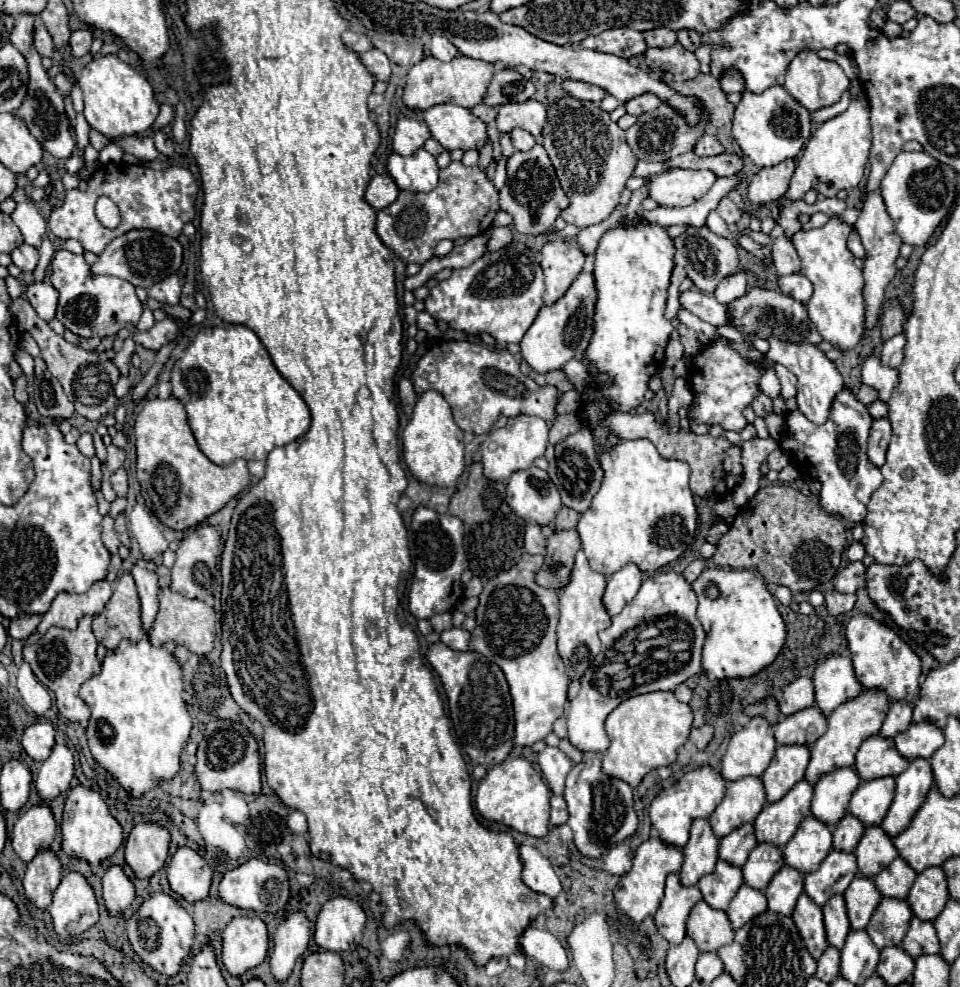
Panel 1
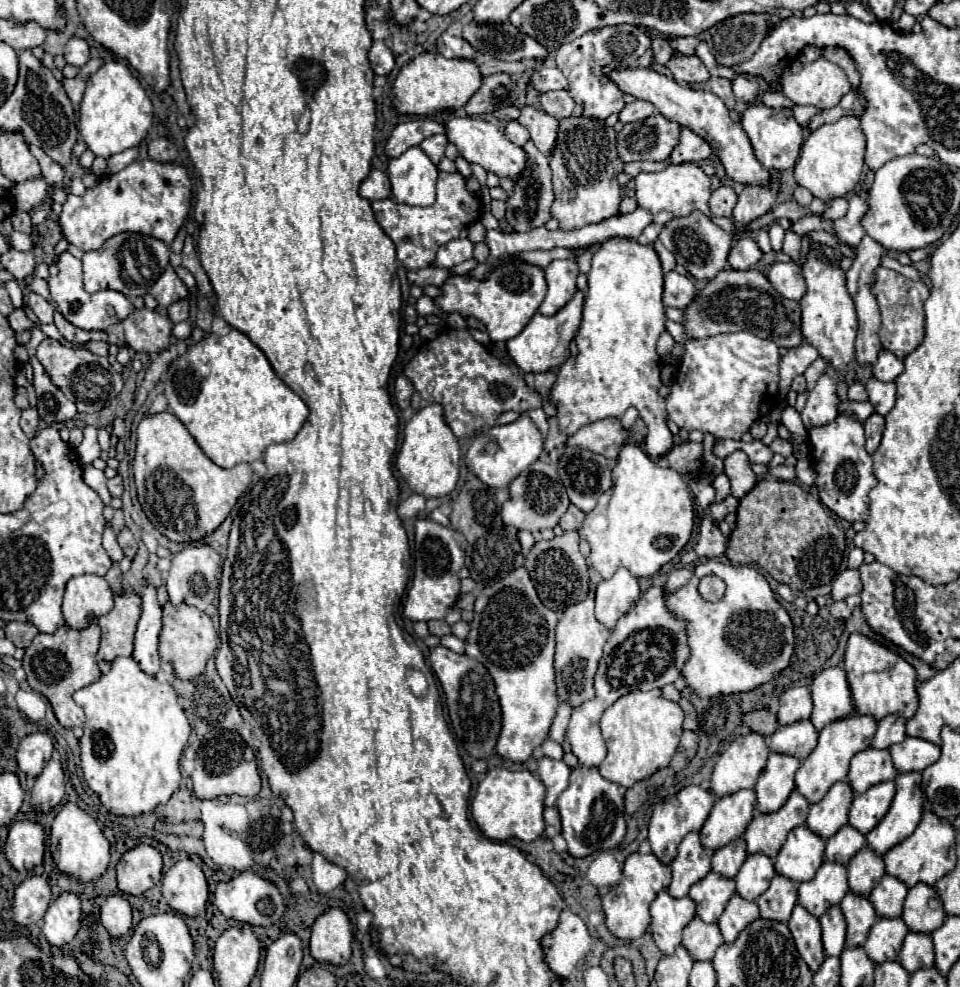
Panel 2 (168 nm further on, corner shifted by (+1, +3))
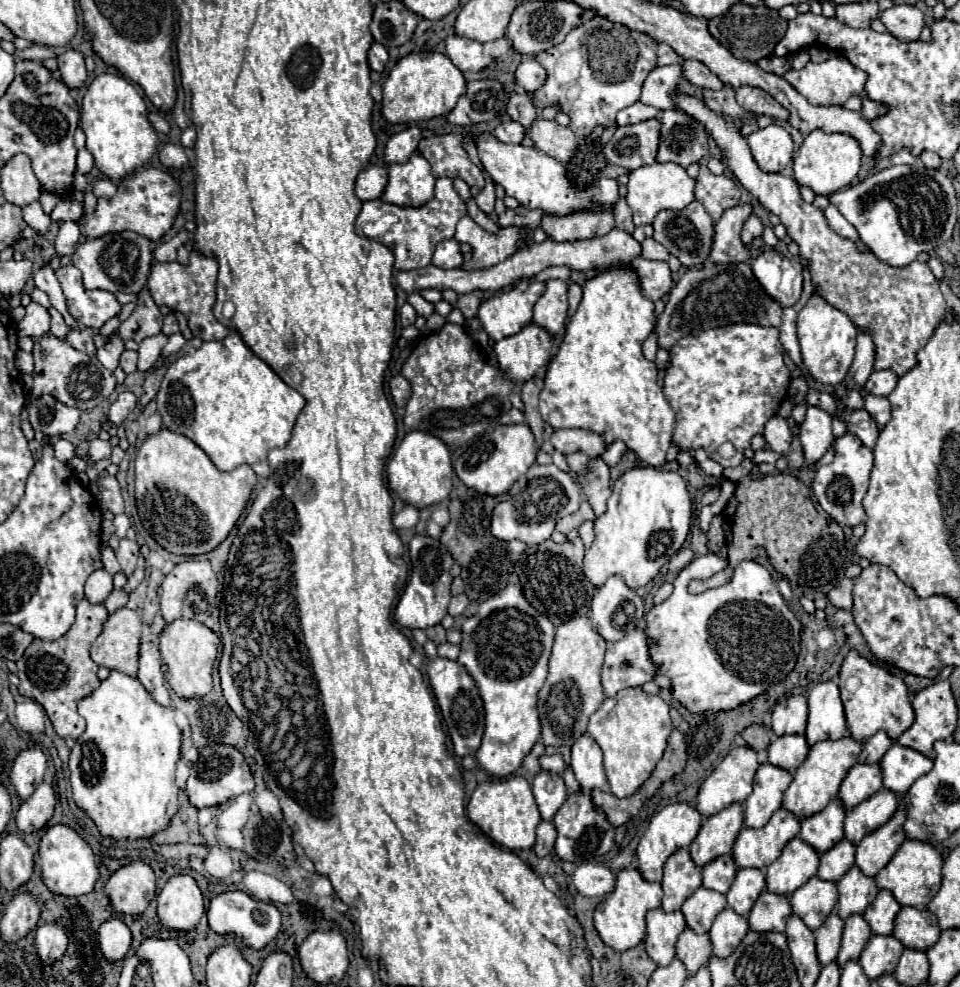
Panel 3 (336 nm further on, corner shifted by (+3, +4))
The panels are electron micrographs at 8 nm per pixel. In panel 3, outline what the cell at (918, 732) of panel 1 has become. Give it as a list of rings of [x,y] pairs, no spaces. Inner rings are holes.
[[[895,744],[895,746],[891,746],[891,750],[887,750],[887,754],[881,760],[883,784],[885,784],[885,788],[893,790],[895,794],[907,792],[919,776],[923,776],[923,774],[927,774],[927,770],[931,770],[931,766],[933,766],[933,760],[927,758],[925,754],[921,754],[913,748]]]

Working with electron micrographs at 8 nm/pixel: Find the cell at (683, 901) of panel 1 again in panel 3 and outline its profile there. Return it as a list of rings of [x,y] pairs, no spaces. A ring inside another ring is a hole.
[[[661,908],[647,912],[647,936],[645,948],[647,954],[659,964],[667,966],[671,958],[675,958],[675,942],[679,934],[685,930],[685,916],[681,910],[665,912]]]

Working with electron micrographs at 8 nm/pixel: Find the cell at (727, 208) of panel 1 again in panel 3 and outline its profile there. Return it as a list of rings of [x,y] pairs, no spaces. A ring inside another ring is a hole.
[[[701,164],[701,172],[697,176],[697,186],[695,186],[695,198],[705,206],[705,210],[709,212],[709,216],[717,222],[721,218],[721,214],[727,208],[733,208],[739,204],[739,184],[721,174],[715,176],[707,170],[705,164]]]

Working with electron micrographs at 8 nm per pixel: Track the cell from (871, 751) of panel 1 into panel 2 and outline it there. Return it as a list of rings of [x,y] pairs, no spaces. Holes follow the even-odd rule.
[[[867,747],[851,759],[847,783],[853,787],[855,793],[865,793],[869,787],[883,781],[893,781],[895,777],[897,769],[893,767],[889,751]]]

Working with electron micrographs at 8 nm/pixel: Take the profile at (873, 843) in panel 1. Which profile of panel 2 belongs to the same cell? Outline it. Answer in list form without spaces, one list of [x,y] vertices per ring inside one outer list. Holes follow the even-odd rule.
[[[869,847],[861,849],[849,861],[847,867],[849,867],[849,889],[857,895],[869,895],[885,875],[883,857],[873,853]]]

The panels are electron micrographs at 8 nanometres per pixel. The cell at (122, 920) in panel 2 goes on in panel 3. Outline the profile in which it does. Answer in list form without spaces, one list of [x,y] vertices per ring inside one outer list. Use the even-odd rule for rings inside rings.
[[[111,916],[99,926],[99,946],[107,960],[115,962],[123,958],[129,952],[131,946],[131,930],[129,926],[119,920],[117,916]]]

